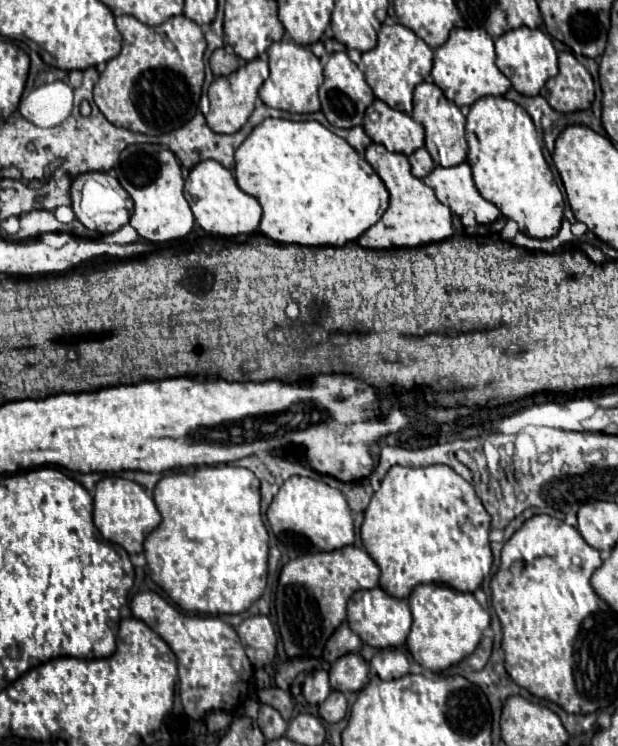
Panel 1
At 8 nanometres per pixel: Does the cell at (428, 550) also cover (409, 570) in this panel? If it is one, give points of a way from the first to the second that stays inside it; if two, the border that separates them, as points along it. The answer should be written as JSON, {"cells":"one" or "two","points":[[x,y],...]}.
{"cells":"one","points":[[420,539],[420,559],[418,568]]}

